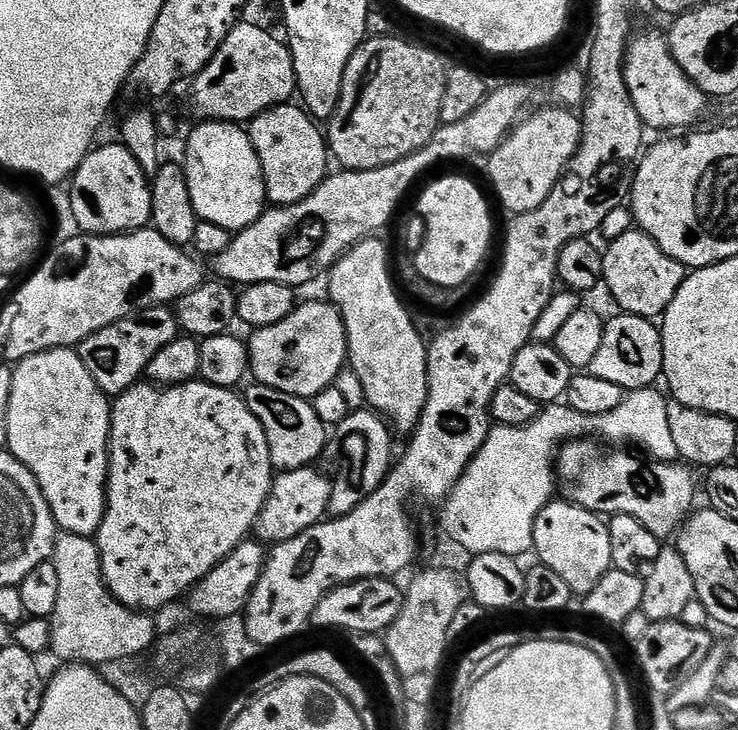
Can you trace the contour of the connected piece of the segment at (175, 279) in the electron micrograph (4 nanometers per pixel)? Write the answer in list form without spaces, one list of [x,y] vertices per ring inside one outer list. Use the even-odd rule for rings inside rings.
[[[151,226],[115,236],[81,234],[70,241],[57,243],[54,248],[44,261],[39,261],[40,269],[17,290],[16,297],[15,292],[11,297],[13,300],[8,308],[8,329],[4,332],[4,356],[12,360],[8,362],[19,362],[55,348],[75,349],[83,340],[90,338],[90,334],[133,313],[171,305],[206,280],[199,259],[191,255],[188,257],[183,247],[162,238],[162,234],[158,234]]]

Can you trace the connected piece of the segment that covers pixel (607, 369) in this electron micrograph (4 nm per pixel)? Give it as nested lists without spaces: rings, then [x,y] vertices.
[[[616,314],[613,320],[605,323],[598,354],[594,354],[594,362],[590,362],[587,371],[594,378],[602,378],[602,382],[614,382],[614,386],[625,390],[653,387],[664,371],[659,327],[646,316]]]

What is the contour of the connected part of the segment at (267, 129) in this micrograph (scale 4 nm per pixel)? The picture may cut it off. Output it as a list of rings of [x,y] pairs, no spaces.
[[[295,103],[279,104],[250,121],[252,145],[262,162],[268,204],[293,204],[309,196],[329,175],[330,153],[321,125]]]

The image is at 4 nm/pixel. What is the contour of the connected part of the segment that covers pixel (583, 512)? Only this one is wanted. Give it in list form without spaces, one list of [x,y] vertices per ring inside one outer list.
[[[563,498],[553,499],[538,514],[532,531],[532,546],[534,556],[537,556],[535,559],[550,570],[554,570],[554,574],[559,574],[566,582],[566,586],[570,586],[573,597],[576,598],[587,596],[590,590],[594,590],[594,586],[598,586],[598,582],[602,582],[604,575],[613,569],[608,520],[598,512],[591,512]]]

